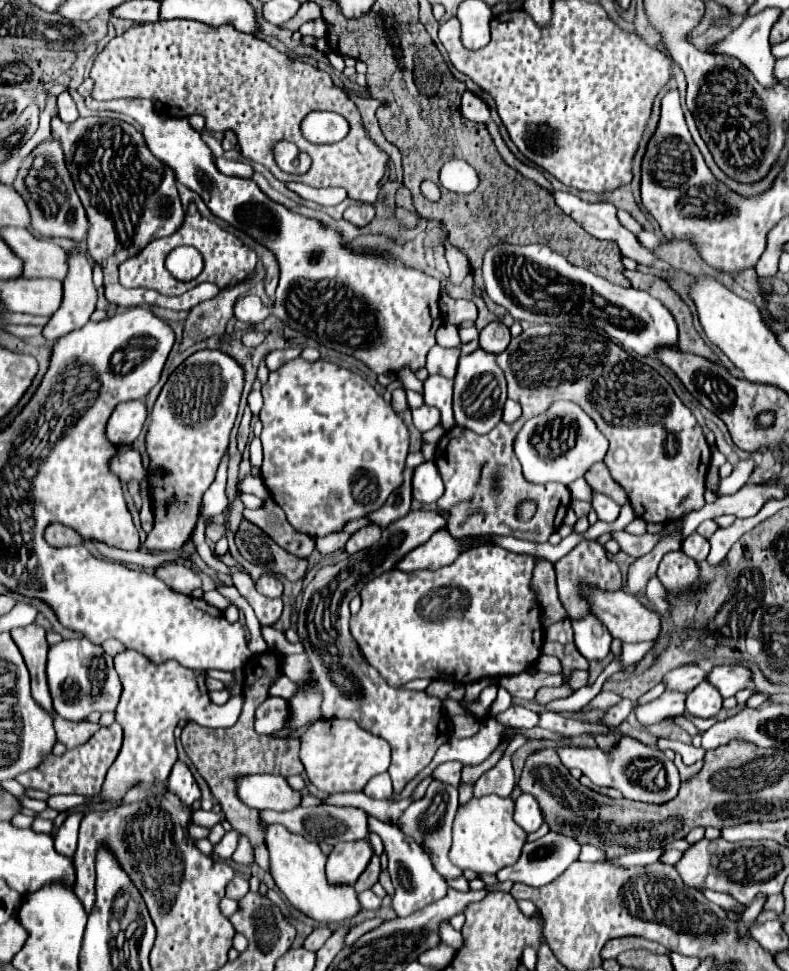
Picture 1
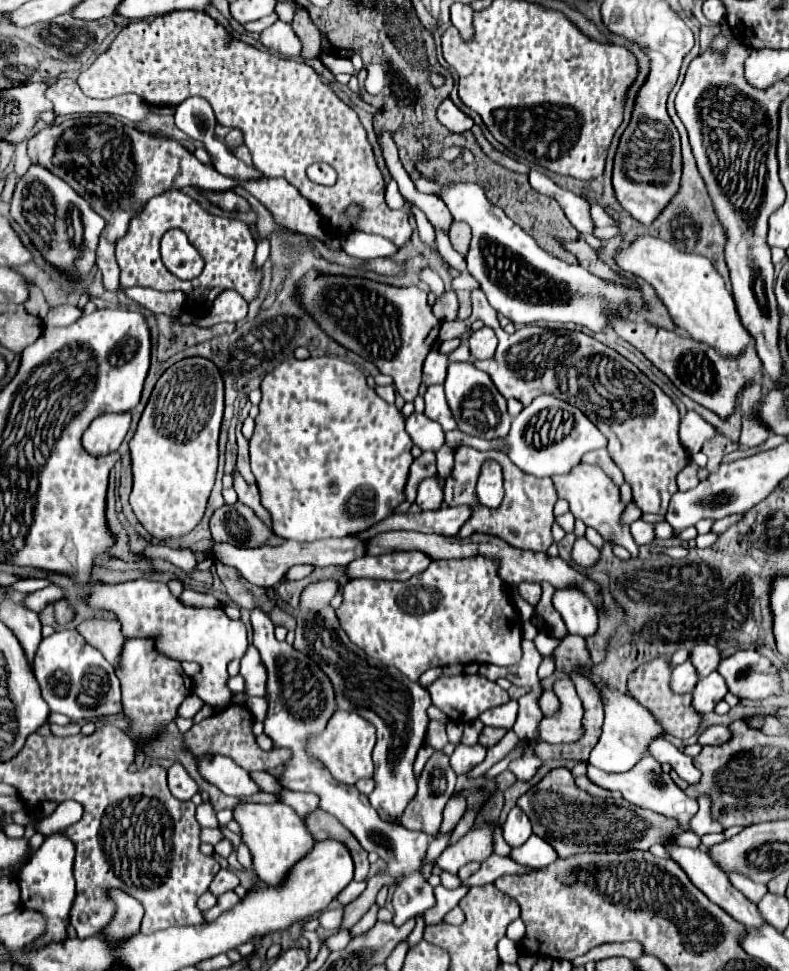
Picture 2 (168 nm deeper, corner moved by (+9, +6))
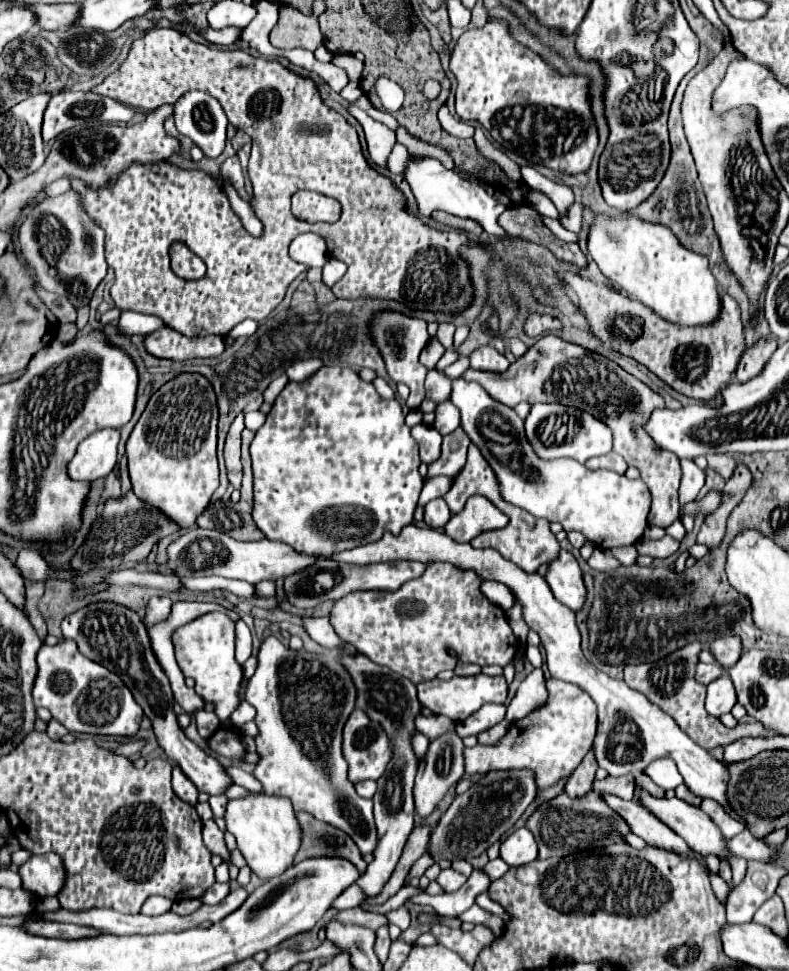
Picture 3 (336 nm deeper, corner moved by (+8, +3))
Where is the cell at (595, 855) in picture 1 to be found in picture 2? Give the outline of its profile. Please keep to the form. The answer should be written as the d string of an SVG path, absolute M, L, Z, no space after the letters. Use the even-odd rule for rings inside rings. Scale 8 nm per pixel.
M532 834L522 846L512 850L510 858L514 858L520 864L532 866L532 868L542 868L542 866L548 866L550 862L556 862L558 854L556 850L552 850L548 842L544 842L544 838Z

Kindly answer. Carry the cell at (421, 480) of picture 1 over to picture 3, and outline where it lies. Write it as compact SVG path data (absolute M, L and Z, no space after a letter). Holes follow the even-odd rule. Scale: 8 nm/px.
M433 499L425 505L425 523L431 529L443 529L449 519L451 519L451 511L443 499Z

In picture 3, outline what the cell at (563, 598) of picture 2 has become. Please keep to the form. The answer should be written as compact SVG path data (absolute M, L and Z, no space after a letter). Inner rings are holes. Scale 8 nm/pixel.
M561 549L559 555L549 561L549 571L545 579L557 601L573 611L581 609L581 605L585 603L585 585L577 559L569 551Z

